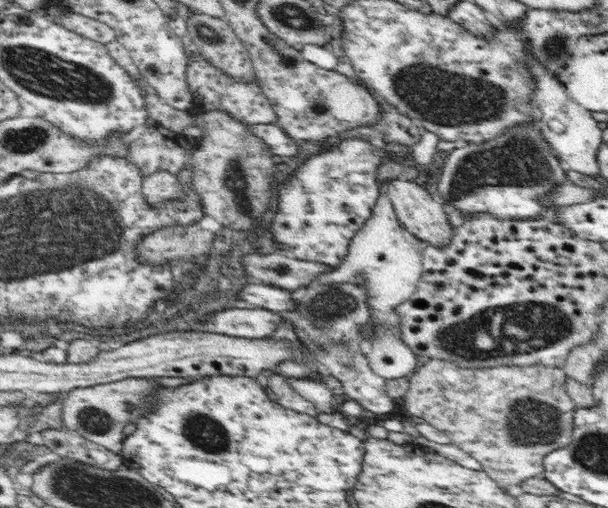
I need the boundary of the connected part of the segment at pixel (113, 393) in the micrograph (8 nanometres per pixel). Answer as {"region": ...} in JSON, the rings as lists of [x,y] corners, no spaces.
{"region":[[[126,378],[124,380],[116,380],[106,384],[95,384],[86,388],[74,388],[64,395],[62,421],[64,422],[63,428],[76,432],[84,438],[104,446],[104,448],[120,455],[123,441],[122,429],[126,428],[129,423],[135,423],[145,415],[148,415],[148,410],[152,408],[150,403],[150,394],[154,394],[154,390],[160,388],[158,382],[154,379],[135,379]]]}

